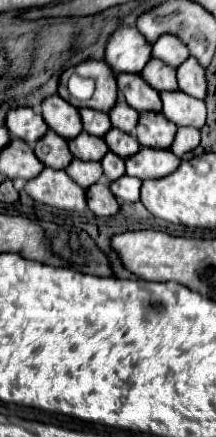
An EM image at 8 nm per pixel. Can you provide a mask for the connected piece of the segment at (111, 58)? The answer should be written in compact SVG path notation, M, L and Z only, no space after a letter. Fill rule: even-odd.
M121 25L107 43L105 61L115 73L141 75L151 61L151 45L135 27Z

